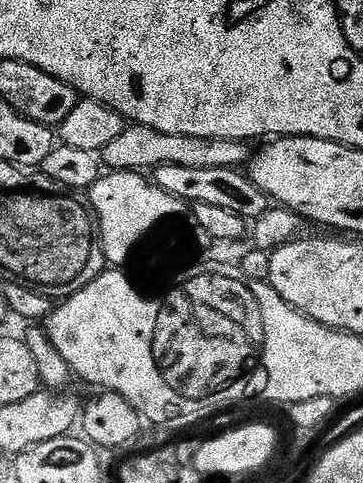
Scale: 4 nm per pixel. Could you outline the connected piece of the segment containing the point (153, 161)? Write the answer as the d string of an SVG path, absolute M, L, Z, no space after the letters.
M136 124L126 125L116 140L111 140L107 148L99 151L99 157L110 171L136 170L152 172L167 164L183 164L183 168L241 168L251 157L249 142L236 142L226 138L196 138L195 136L175 136Z

